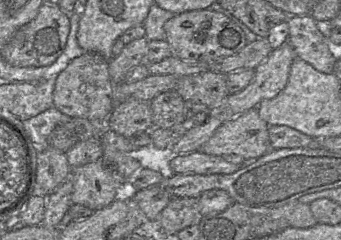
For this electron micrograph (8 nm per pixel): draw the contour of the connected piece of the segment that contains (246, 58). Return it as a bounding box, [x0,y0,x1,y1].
[208,38,272,74]

